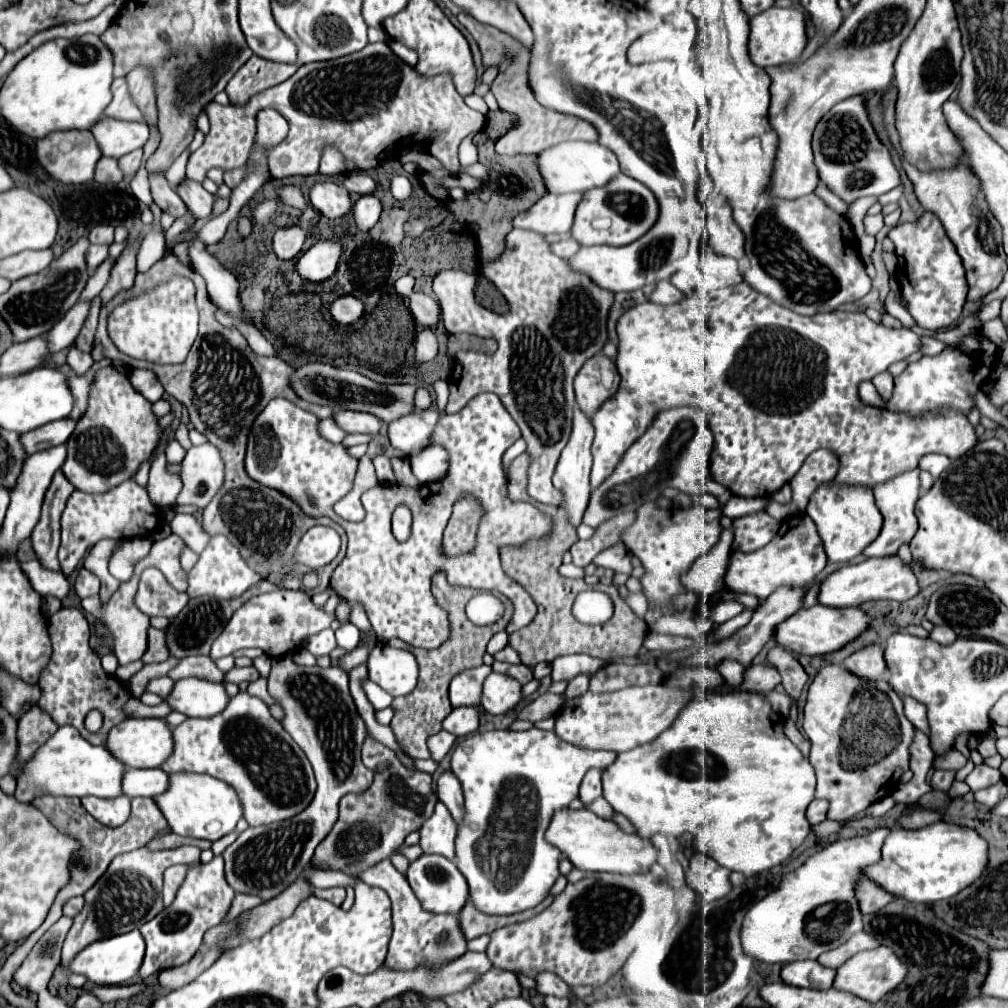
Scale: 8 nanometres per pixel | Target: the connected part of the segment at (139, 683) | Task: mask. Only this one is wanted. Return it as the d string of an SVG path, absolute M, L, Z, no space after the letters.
M168 657L168 661L164 661L164 663L144 665L136 675L130 677L130 681L128 681L130 693L132 693L134 697L140 697L142 693L146 693L146 687L148 687L148 683L150 683L152 679L156 679L156 677L166 677L168 671L174 669L178 663L180 663L180 659Z

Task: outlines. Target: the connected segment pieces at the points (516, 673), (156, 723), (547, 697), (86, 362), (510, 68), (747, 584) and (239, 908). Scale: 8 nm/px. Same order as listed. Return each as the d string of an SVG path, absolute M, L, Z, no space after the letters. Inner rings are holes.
M494 661L492 663L492 669L494 671L502 671L502 673L506 673L506 675L510 675L510 677L514 677L516 681L520 681L522 685L526 685L528 681L532 681L534 679L534 675L532 675L532 669L530 667L526 667L526 665L508 665L508 663L500 663L500 661Z
M132 717L116 725L110 735L106 749L110 749L116 759L126 763L128 767L140 767L140 769L154 769L160 767L174 749L174 737L172 737L172 727L164 719L154 719L154 717Z
M544 693L538 699L534 699L532 703L528 703L526 707L522 707L522 711L518 713L518 719L526 719L526 721L540 721L540 719L548 719L554 717L560 707L564 703L564 695L552 695L552 693Z
M70 347L68 355L66 355L66 363L72 367L72 371L74 371L76 375L82 375L82 373L86 373L86 371L92 367L94 359L92 359L90 353L80 351L78 347Z
M458 13L458 21L470 31L470 35L476 39L480 51L482 51L482 59L484 59L484 67L498 67L498 75L490 87L490 91L494 93L498 105L502 111L514 113L518 115L520 123L510 129L504 137L500 137L496 141L496 153L498 155L538 155L540 151L558 145L562 141L598 141L598 131L592 123L578 119L574 115L562 115L558 111L546 109L544 105L540 105L530 89L530 81L528 81L528 65L530 65L530 49L520 45L514 37L510 37L508 33L492 27L492 25L484 25L476 19L472 19L466 13ZM534 139L536 139L536 153L534 153Z
M802 513L784 519L780 531L768 545L764 545L764 549L758 549L756 553L732 551L724 581L730 591L750 593L758 599L768 599L778 587L808 587L816 579L816 575L826 567L826 563L828 559L816 525L806 513Z
M238 893L238 895L234 897L234 901L232 901L232 909L230 909L230 915L228 915L226 921L230 921L232 917L238 917L238 915L244 913L244 911L254 909L254 905L260 905L260 903L264 903L264 899L254 897L254 895L240 895L240 893Z

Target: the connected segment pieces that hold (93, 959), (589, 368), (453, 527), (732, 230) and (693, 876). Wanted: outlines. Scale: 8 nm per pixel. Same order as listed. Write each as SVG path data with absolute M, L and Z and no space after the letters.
M134 929L130 933L124 933L124 935L104 939L104 941L96 941L74 957L74 961L70 963L70 971L86 975L88 981L92 981L94 985L128 983L128 981L136 979L136 975L138 975L140 961L144 961L144 947L146 945L144 945L144 939L142 939L138 929Z
M602 353L594 355L588 363L582 365L574 379L576 405L584 409L584 413L594 415L600 405L616 393L618 383L620 375L616 371L616 365Z
M462 499L458 505L454 505L452 517L444 531L444 551L448 555L472 549L478 519L480 519L480 507L476 501Z
M712 195L706 203L706 231L708 231L708 245L726 257L740 261L744 257L744 235L732 219L730 207L722 195Z
M696 853L686 873L686 885L696 891L700 901L716 901L730 893L730 871L712 861L712 857Z

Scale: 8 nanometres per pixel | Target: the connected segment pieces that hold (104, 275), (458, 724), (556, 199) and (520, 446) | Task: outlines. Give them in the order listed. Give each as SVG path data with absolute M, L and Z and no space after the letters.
M106 259L106 261L96 269L96 273L88 279L88 283L86 283L84 291L80 293L78 301L90 301L90 299L94 299L94 297L102 291L102 287L104 287L104 285L106 285L106 281L108 281L108 275L110 275L112 265L114 265L114 261Z
M456 707L444 719L442 725L446 731L454 733L456 737L466 737L480 727L480 721L478 721L478 713L474 707Z
M548 193L538 203L534 203L528 211L520 213L514 219L514 227L544 233L552 249L552 243L558 243L548 239L552 237L552 233L564 233L564 235L570 233L568 239L573 239L572 221L574 221L576 205L580 205L580 197L582 193L558 193L558 195Z
M518 439L506 453L504 453L504 457L502 457L502 465L504 465L504 473L508 476L508 470L510 463L518 457L518 455L522 455L526 451L526 443L524 443L524 439Z

